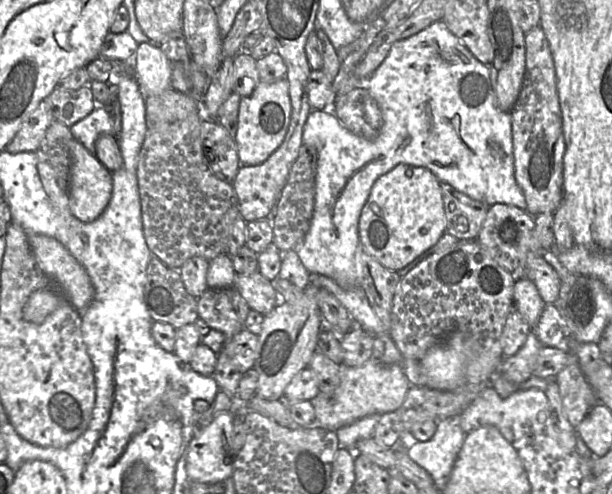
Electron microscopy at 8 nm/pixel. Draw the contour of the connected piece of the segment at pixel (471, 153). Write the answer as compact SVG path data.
M443 21L433 22L428 27L419 31L412 36L398 40L393 43L387 57L383 60L380 66L375 72L366 80L366 87L369 90L371 96L377 102L380 107L384 119L383 126L379 132L377 138L373 141L366 140L359 137L349 131L337 118L334 113L326 112L322 110L312 110L308 115L307 121L303 131L303 144L313 145L318 150L318 163L317 173L315 181L315 204L314 212L311 220L310 228L303 240L303 242L295 248L295 250L289 250L282 253L281 269L278 274L278 278L286 279L294 284L301 290L305 290L306 287L312 283L319 289L325 289L333 294L347 309L349 314L354 320L356 326L360 326L366 332L371 334L374 338L380 338L385 345L385 353L381 361L385 364L402 364L405 360L395 342L391 338L389 331L386 330L384 324L375 314L372 309L365 291L362 288L362 264L360 254L358 252L358 245L360 243L359 236L359 220L362 209L367 202L373 185L376 180L382 175L386 174L394 167L399 164L408 164L412 166L426 167L430 169L440 180L440 182L447 182L452 185L459 192L467 195L471 199L481 201L488 206L494 204L503 203L516 206L526 211L526 201L524 194L519 187L514 173L514 157L513 157L513 144L512 144L512 125L511 115L509 112L501 111L497 108L495 103L495 95L490 80L490 69L489 66L481 63L471 51L464 45L464 43L455 36L445 25Z

